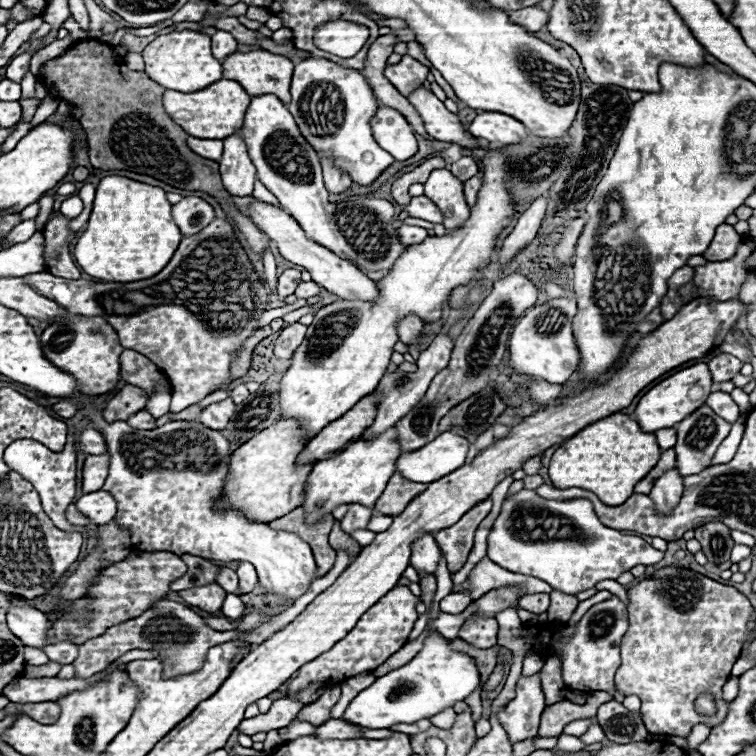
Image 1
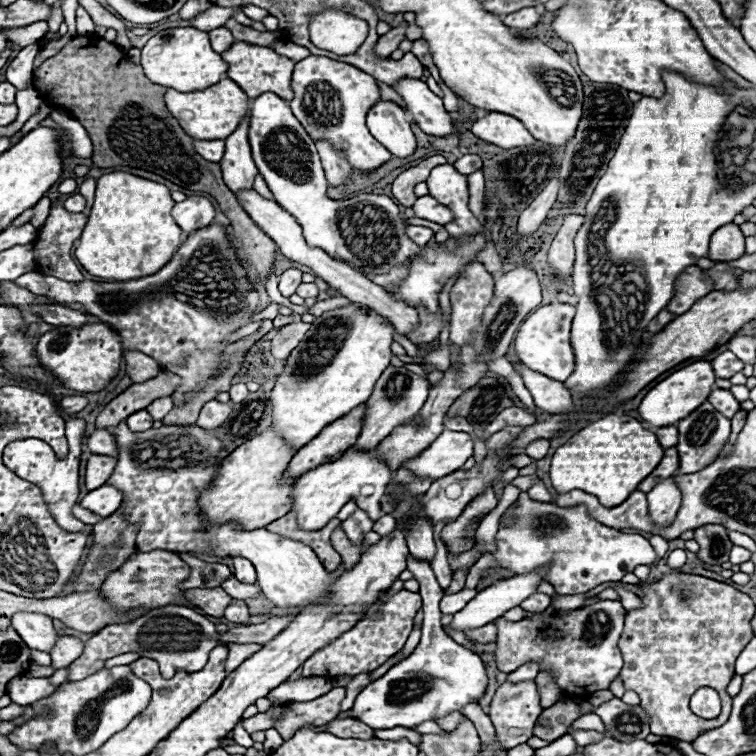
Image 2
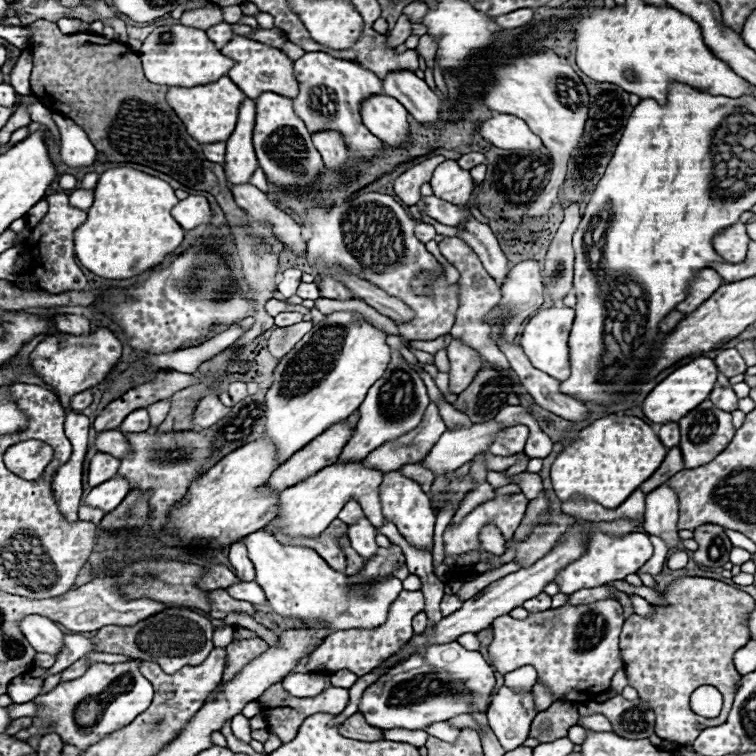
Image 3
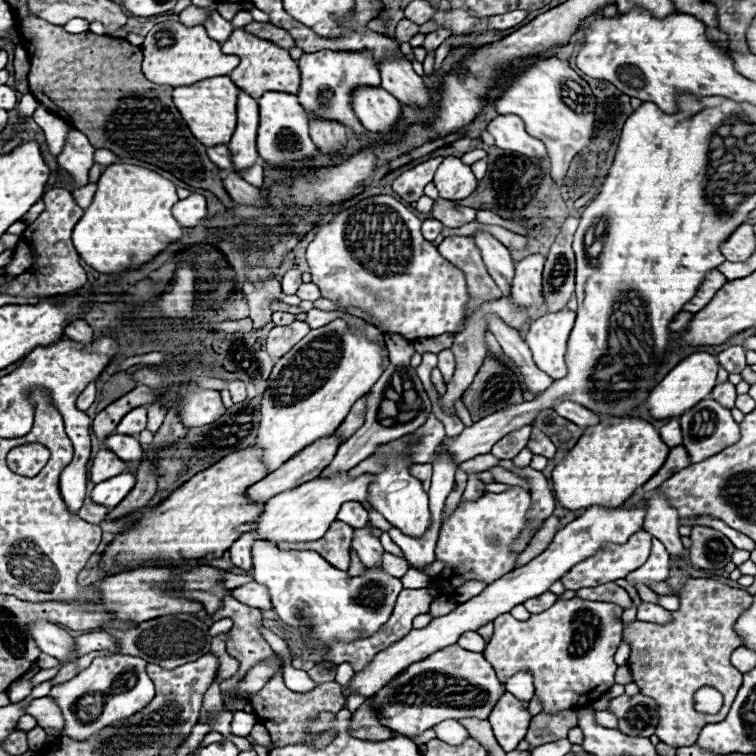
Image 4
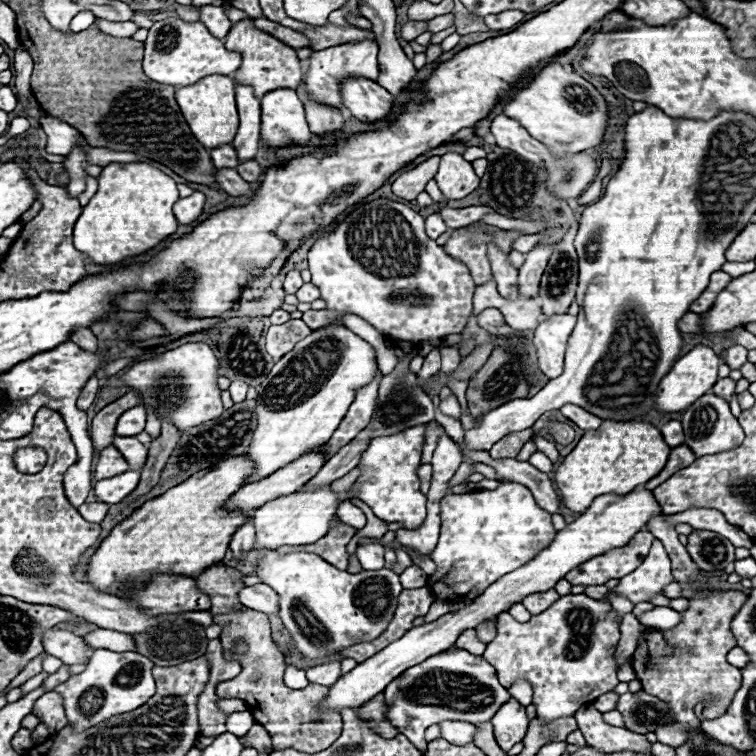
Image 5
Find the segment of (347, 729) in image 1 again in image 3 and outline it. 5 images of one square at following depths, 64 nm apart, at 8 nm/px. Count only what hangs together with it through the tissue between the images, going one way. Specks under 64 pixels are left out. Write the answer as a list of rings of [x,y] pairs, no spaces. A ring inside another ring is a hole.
[[[354,714],[350,716],[346,722],[342,722],[342,726],[338,728],[340,734],[344,734],[346,738],[354,738],[354,740],[382,740],[382,730],[374,728],[370,724],[366,724],[362,714]]]

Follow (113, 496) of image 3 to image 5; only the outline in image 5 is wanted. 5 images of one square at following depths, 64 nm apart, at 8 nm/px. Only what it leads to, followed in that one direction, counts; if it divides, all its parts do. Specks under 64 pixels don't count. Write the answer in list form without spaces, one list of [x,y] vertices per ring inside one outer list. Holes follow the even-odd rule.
[[[128,470],[124,474],[114,476],[114,478],[98,480],[96,486],[94,486],[94,494],[96,494],[98,502],[118,504],[138,486],[138,480],[140,480],[140,472]]]

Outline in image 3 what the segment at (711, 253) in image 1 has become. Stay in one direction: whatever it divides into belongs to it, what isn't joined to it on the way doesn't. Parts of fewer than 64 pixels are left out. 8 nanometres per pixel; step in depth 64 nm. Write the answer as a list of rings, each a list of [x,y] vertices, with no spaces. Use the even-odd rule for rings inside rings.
[[[736,224],[736,226],[728,226],[728,230],[722,230],[720,234],[716,234],[716,238],[712,240],[712,246],[716,250],[716,254],[720,254],[726,262],[740,262],[746,258],[746,250],[748,250],[748,234],[744,224]]]

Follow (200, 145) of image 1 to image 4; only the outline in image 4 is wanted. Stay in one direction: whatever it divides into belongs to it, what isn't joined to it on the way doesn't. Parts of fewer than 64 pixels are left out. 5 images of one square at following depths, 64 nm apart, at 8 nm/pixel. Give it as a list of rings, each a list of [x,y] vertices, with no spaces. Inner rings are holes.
[[[224,144],[210,146],[210,148],[206,148],[206,152],[208,152],[208,158],[210,158],[214,164],[218,164],[220,168],[230,168],[230,166],[232,166],[232,162],[230,162],[230,154],[228,154],[228,148],[226,148]]]

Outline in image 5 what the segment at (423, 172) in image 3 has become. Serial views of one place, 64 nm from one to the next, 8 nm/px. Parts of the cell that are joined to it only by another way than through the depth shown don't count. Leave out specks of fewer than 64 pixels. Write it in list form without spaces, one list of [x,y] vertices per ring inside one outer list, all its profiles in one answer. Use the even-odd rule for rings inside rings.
[[[432,156],[426,162],[418,164],[414,170],[404,172],[398,176],[392,184],[392,192],[404,200],[416,200],[420,192],[424,192],[424,186],[436,176],[440,164],[440,156]]]

